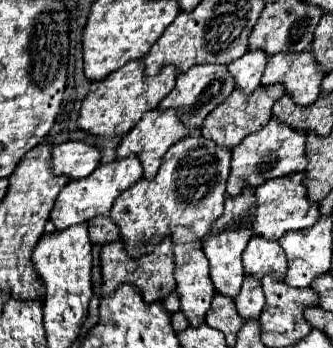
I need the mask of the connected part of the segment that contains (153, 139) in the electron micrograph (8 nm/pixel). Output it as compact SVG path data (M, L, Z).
M156 107L156 109L150 109L148 113L142 115L142 119L136 123L136 127L132 127L130 133L126 133L124 139L120 141L120 145L118 145L118 159L124 159L124 157L136 153L136 155L140 157L140 161L142 161L144 177L152 179L152 177L156 175L156 171L158 171L158 167L160 167L160 163L162 163L166 151L168 151L176 141L180 141L182 137L200 133L200 129L202 129L202 127L196 127L194 131L190 131L190 127L186 127L186 125L182 123L178 111L170 111L170 109L168 109L168 111L160 111L158 107Z

